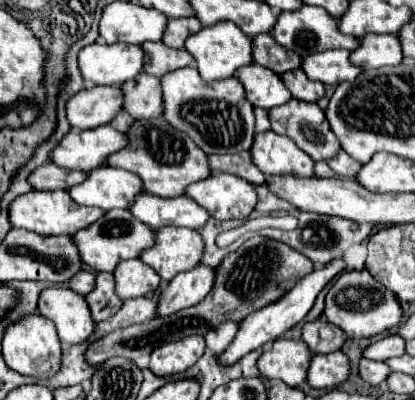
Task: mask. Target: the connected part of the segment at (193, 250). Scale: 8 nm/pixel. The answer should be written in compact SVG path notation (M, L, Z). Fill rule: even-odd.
M165 226L155 232L155 244L141 252L141 260L151 266L165 282L183 270L199 264L203 240L191 228Z

